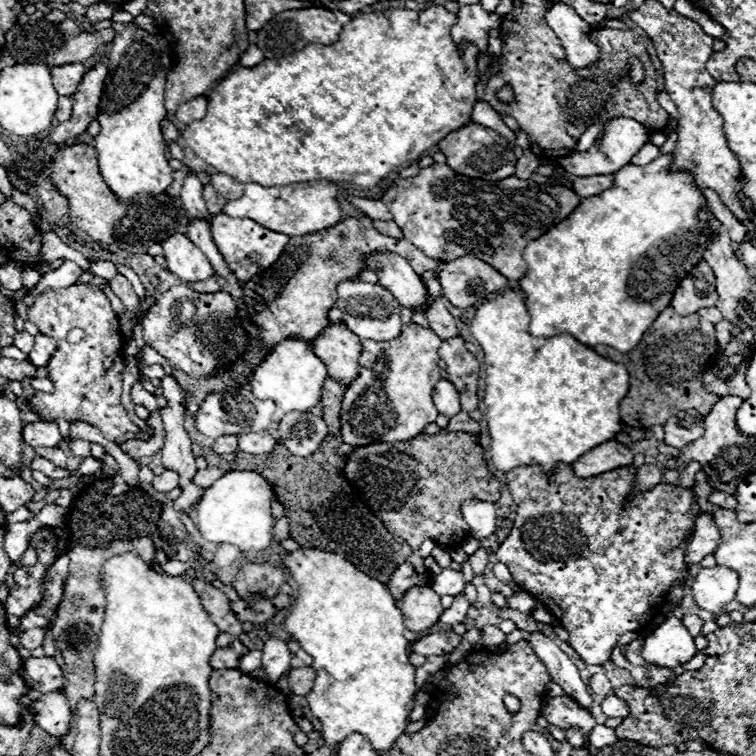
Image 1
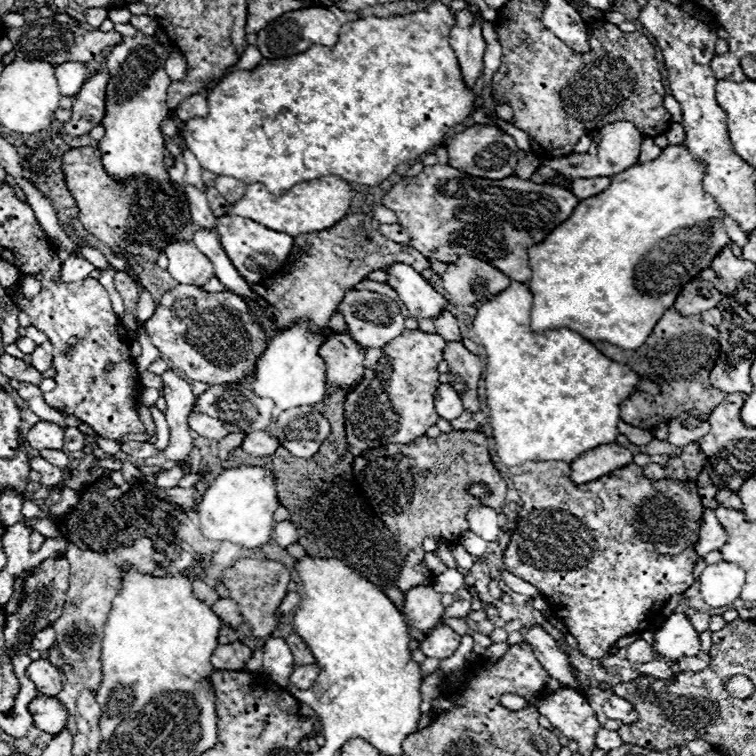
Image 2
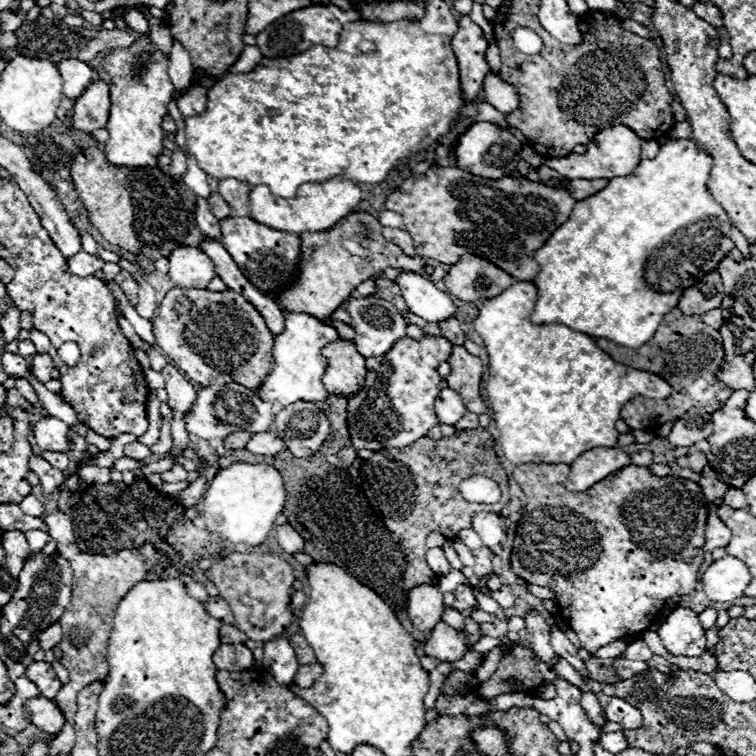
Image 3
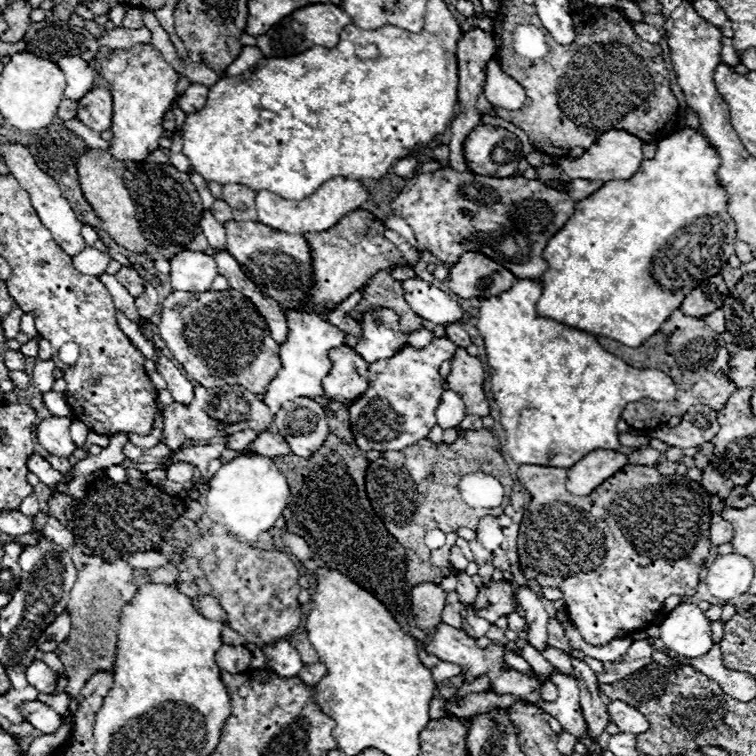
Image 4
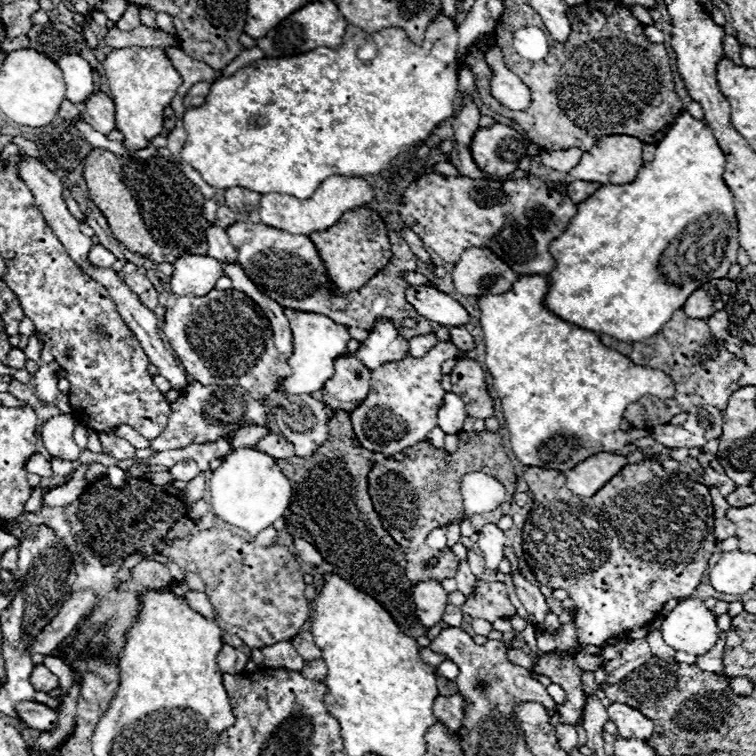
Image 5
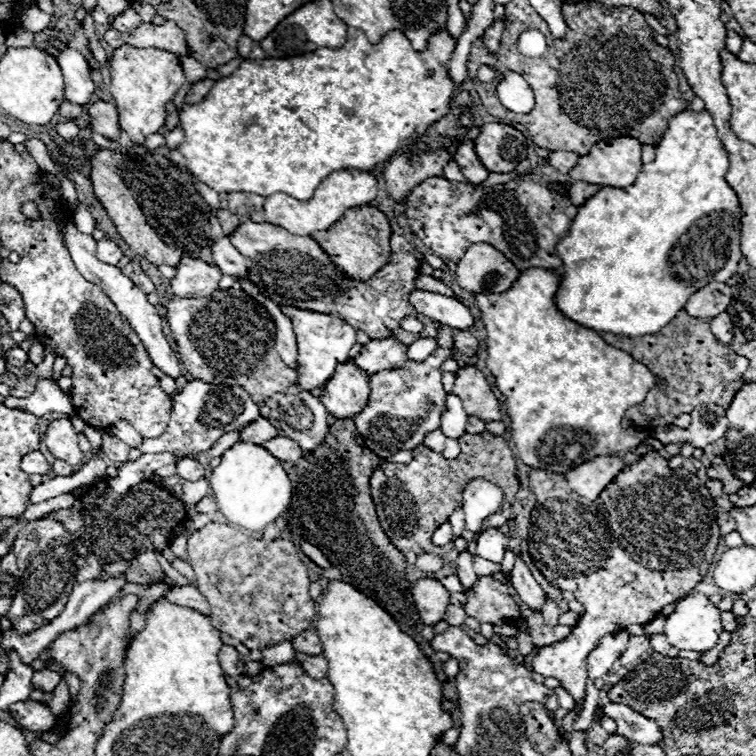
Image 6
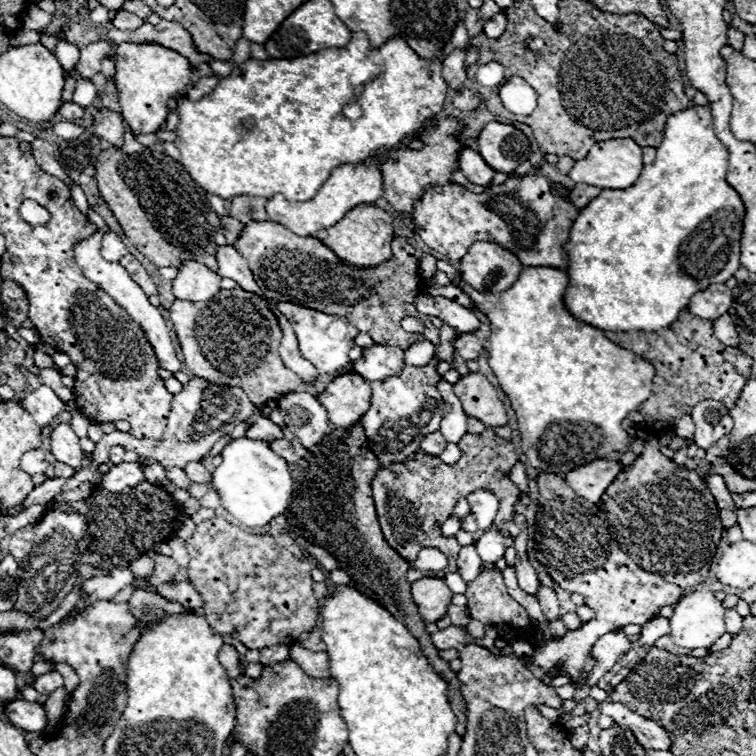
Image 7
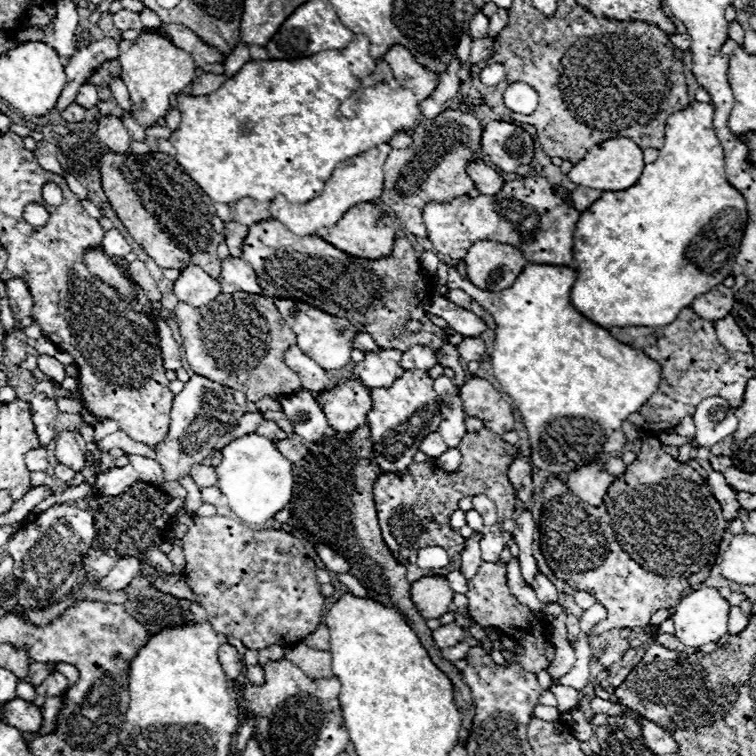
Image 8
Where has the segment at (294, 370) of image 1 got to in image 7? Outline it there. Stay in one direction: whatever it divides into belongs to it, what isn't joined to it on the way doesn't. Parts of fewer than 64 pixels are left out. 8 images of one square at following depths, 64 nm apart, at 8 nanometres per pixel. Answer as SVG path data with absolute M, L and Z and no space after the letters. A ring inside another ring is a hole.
M276 304L276 308L292 324L292 330L296 332L296 338L300 344L300 352L304 354L304 358L308 358L316 366L320 374L334 374L342 370L346 364L350 364L348 352L354 346L354 338L358 336L358 330L352 324L348 324L348 320L310 310L306 306L296 306L296 304Z

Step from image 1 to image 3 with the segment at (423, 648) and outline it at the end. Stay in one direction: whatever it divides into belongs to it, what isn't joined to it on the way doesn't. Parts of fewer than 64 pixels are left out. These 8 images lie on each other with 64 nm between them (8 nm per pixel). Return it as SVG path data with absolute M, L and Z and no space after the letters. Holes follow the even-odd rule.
M440 622L430 632L430 638L424 644L426 656L434 656L442 662L456 662L468 654L466 634L454 630L452 626Z

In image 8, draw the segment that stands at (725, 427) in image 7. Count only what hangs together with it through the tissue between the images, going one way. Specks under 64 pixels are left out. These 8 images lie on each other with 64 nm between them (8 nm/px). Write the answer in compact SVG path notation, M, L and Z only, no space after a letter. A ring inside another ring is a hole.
M720 396L702 400L700 406L696 406L692 418L696 424L694 442L704 448L712 448L714 444L722 442L726 436L732 436L738 428L734 408L728 404L728 400Z

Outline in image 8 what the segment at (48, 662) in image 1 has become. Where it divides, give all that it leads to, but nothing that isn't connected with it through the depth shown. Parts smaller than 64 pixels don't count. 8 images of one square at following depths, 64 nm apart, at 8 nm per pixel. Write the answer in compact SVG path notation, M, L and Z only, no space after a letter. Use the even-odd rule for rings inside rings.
M52 672L38 688L36 688L36 694L38 696L44 696L44 698L50 698L50 696L58 696L58 694L64 694L68 690L68 680L60 674L60 672Z

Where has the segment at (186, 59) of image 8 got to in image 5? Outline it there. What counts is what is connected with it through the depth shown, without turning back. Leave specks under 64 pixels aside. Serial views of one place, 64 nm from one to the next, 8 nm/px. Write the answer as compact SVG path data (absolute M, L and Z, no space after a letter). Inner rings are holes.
M118 48L104 60L104 72L110 84L110 96L116 106L116 130L124 134L124 146L130 150L150 146L150 138L164 130L164 108L176 96L182 76L160 48Z

